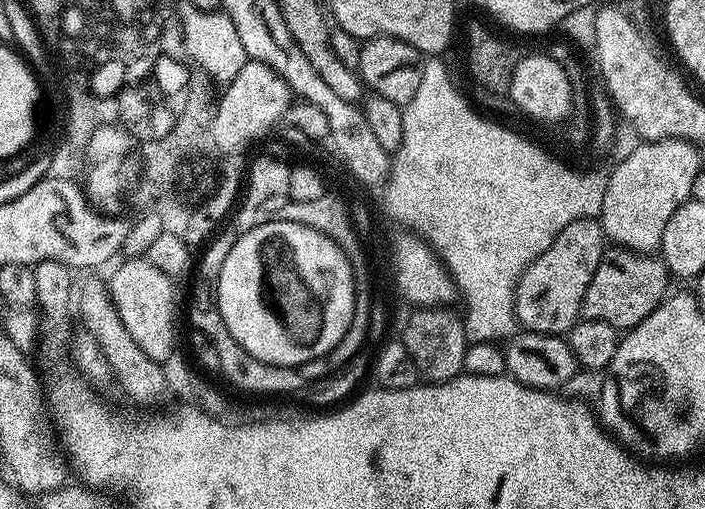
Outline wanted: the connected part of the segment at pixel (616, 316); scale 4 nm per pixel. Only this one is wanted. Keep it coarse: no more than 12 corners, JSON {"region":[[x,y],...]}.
{"region":[[656,258],[601,262],[580,315],[629,330],[669,291]]}

